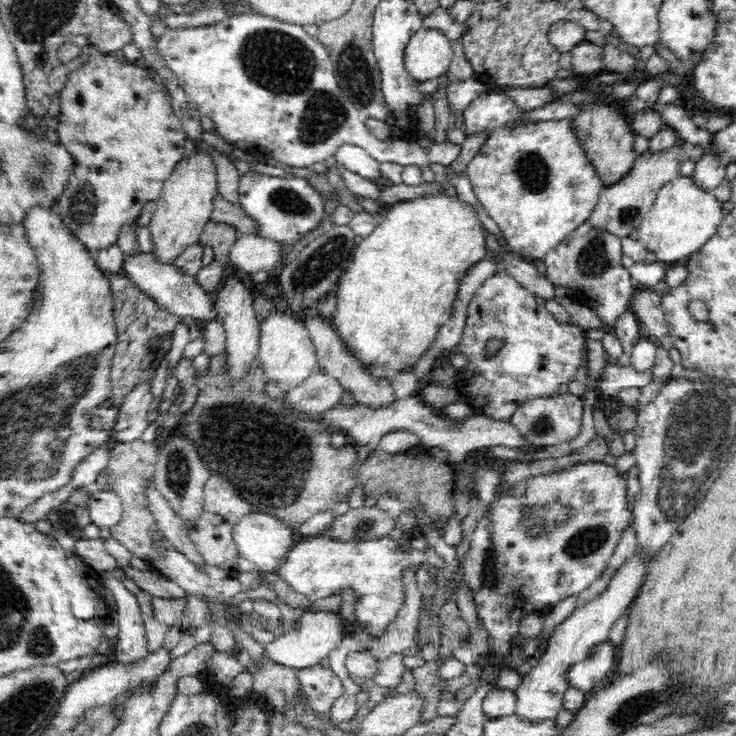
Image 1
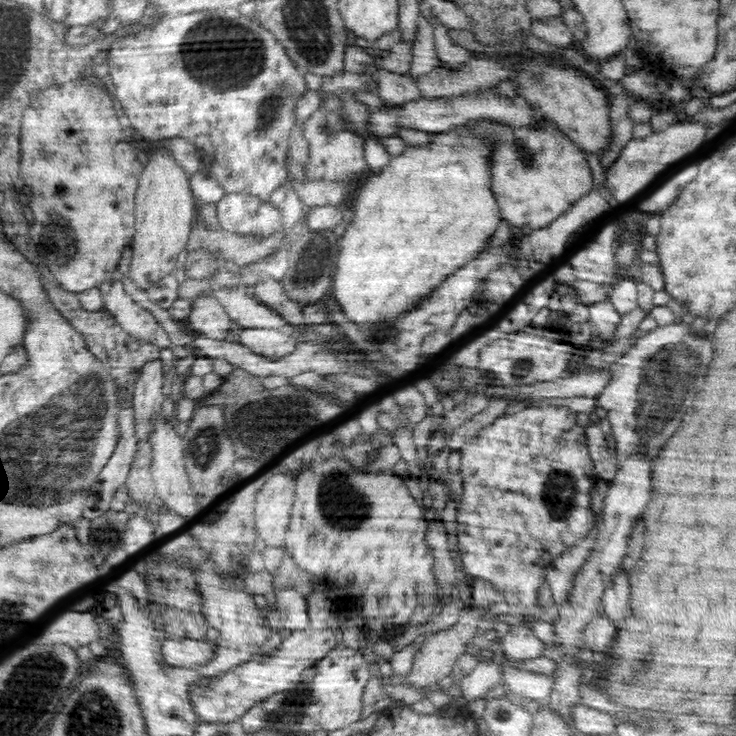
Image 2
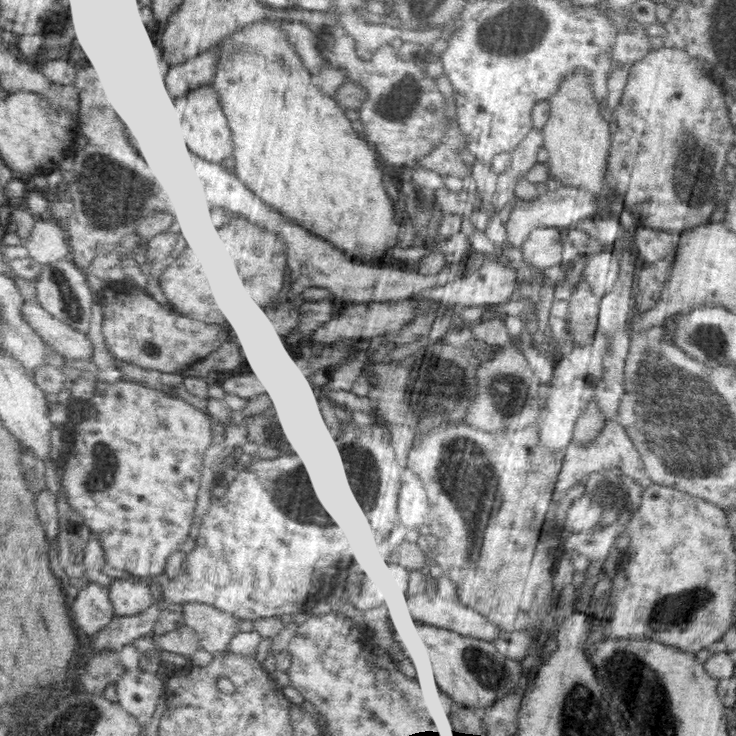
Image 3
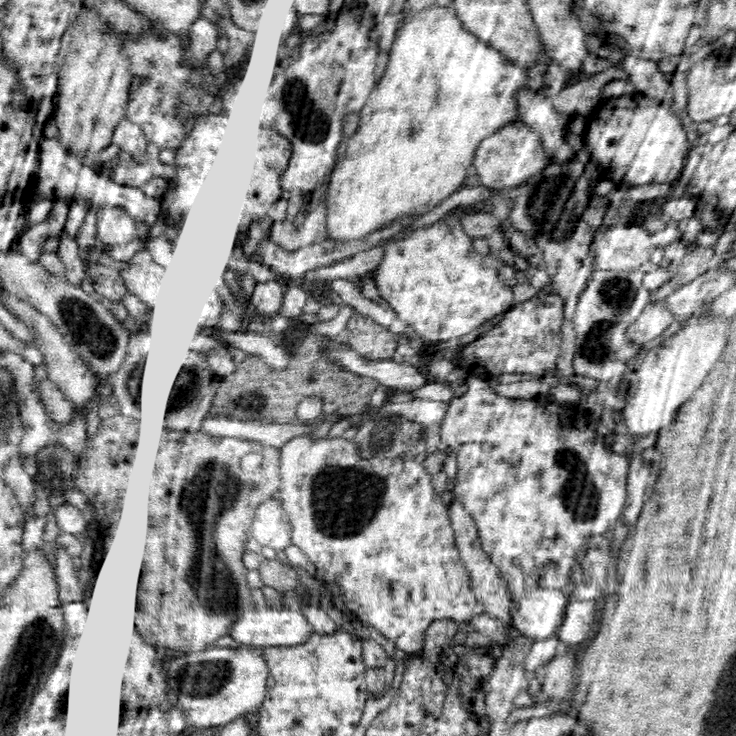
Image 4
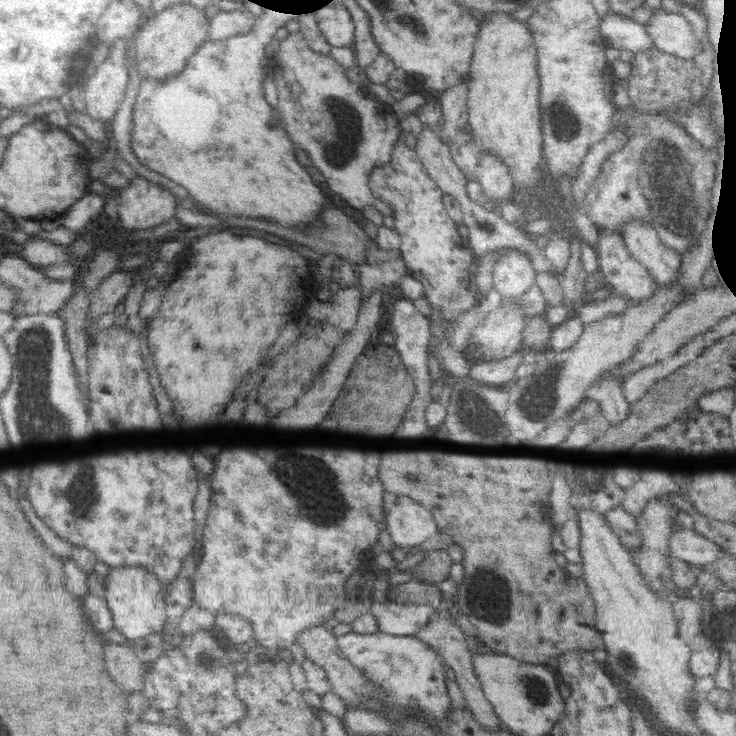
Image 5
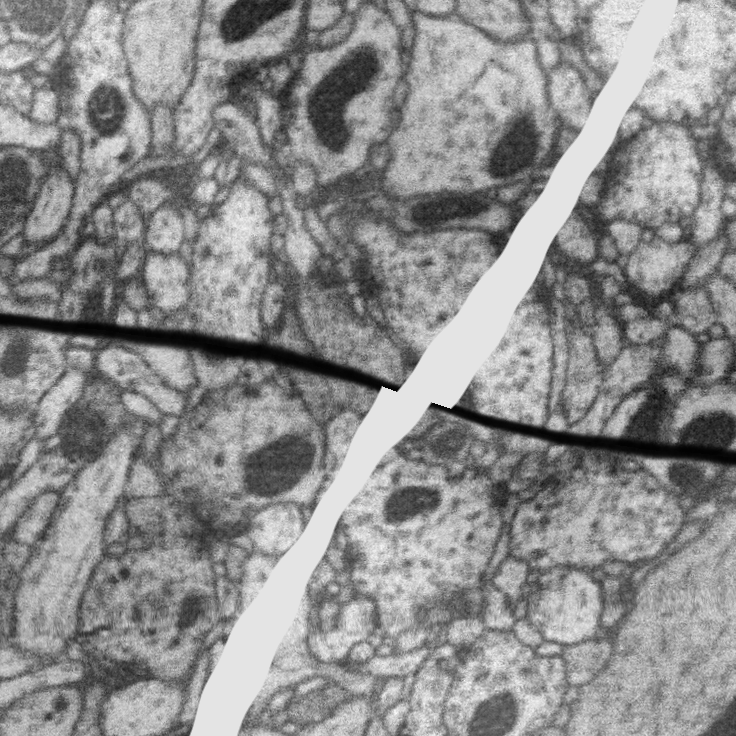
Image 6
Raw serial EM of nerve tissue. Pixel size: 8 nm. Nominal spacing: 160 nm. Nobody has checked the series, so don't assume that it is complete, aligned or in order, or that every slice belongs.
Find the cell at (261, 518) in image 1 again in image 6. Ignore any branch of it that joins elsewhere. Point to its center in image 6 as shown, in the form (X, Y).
(278, 528)

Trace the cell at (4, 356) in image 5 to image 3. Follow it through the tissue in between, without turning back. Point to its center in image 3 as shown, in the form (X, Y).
(55, 336)

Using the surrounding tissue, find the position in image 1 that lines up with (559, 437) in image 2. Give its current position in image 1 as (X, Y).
(586, 491)

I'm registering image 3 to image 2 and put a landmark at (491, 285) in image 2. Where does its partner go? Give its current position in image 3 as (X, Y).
(252, 233)

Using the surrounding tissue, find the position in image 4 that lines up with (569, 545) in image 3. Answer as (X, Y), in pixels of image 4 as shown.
(85, 539)

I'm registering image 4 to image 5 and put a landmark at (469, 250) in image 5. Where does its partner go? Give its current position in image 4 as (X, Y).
(155, 190)

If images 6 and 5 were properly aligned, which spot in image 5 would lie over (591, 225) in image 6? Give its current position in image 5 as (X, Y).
(114, 212)

